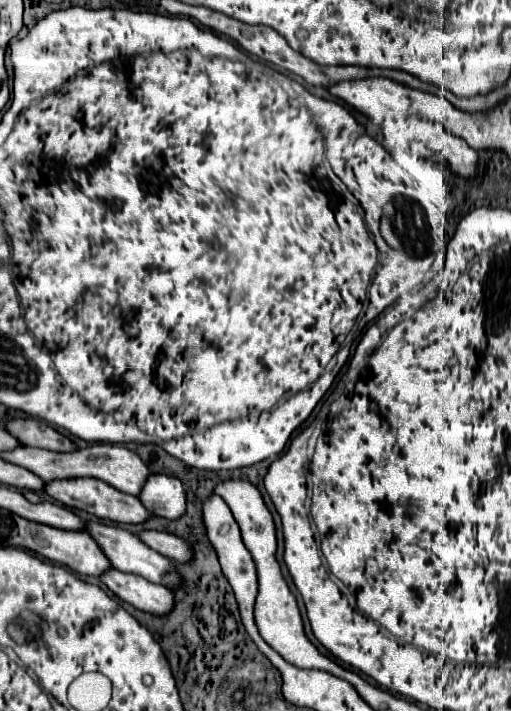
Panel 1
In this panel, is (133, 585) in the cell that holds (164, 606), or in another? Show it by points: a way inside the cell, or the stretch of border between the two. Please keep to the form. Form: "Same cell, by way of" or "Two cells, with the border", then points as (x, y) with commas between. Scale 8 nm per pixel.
Same cell, by way of (151, 602)

